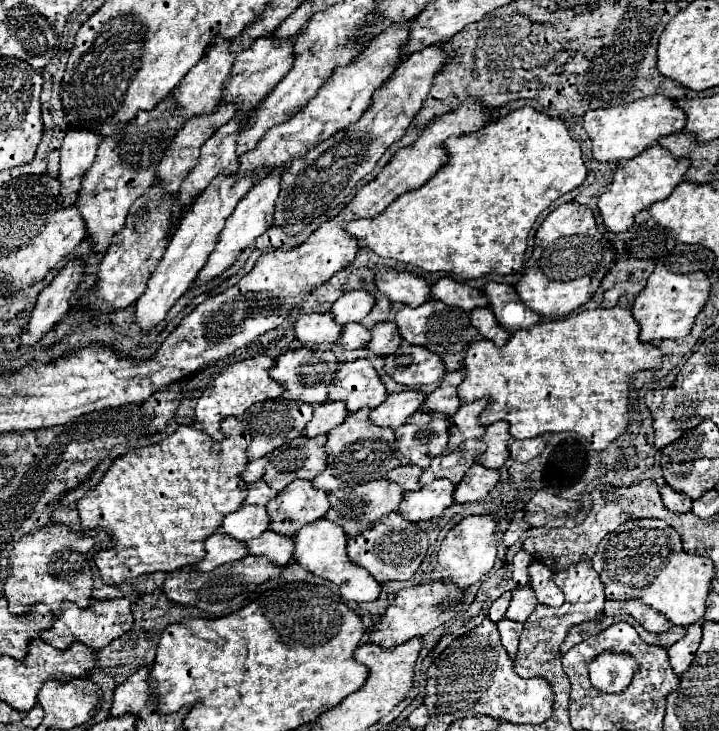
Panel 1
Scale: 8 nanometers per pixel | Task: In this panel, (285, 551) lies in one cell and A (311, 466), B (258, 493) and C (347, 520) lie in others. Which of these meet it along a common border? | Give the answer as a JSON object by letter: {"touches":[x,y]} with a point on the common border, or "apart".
{"A":"apart","B":"apart","C":"apart"}

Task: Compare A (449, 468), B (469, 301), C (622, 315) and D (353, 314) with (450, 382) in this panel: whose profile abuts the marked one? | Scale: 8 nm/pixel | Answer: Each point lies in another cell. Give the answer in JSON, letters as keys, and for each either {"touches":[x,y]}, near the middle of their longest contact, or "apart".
{"A":"apart","B":"apart","C":{"touches":[457,387]},"D":"apart"}

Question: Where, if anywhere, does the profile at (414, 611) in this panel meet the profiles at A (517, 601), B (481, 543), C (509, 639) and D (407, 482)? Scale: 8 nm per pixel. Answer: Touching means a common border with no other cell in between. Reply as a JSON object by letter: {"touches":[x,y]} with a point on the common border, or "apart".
{"A":"apart","B":{"touches":[448,582]},"C":"apart","D":"apart"}

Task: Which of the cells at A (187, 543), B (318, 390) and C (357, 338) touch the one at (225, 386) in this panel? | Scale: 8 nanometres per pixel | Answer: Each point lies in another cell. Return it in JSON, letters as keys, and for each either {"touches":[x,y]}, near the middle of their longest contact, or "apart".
{"A":{"touches":[219,428]},"B":{"touches":[275,380]},"C":"apart"}

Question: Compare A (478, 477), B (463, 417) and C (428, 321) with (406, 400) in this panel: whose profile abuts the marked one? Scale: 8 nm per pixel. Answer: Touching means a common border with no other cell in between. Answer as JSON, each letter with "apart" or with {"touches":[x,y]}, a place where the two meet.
{"A":"apart","B":"apart","C":"apart"}

